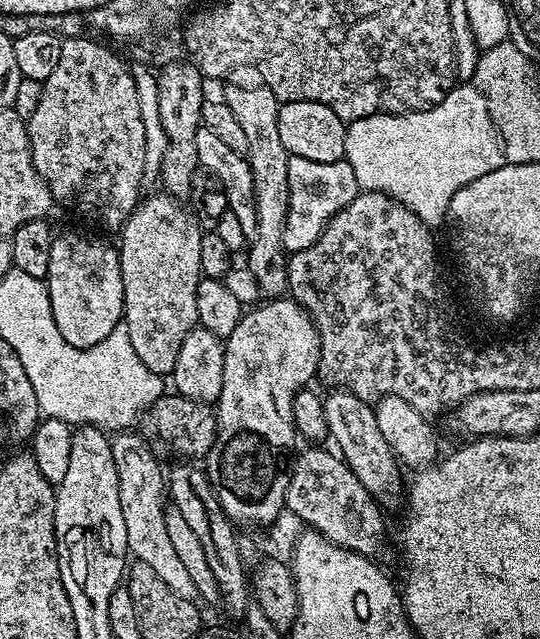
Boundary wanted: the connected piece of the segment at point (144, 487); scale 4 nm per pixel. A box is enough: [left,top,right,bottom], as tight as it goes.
[112,433,198,601]

